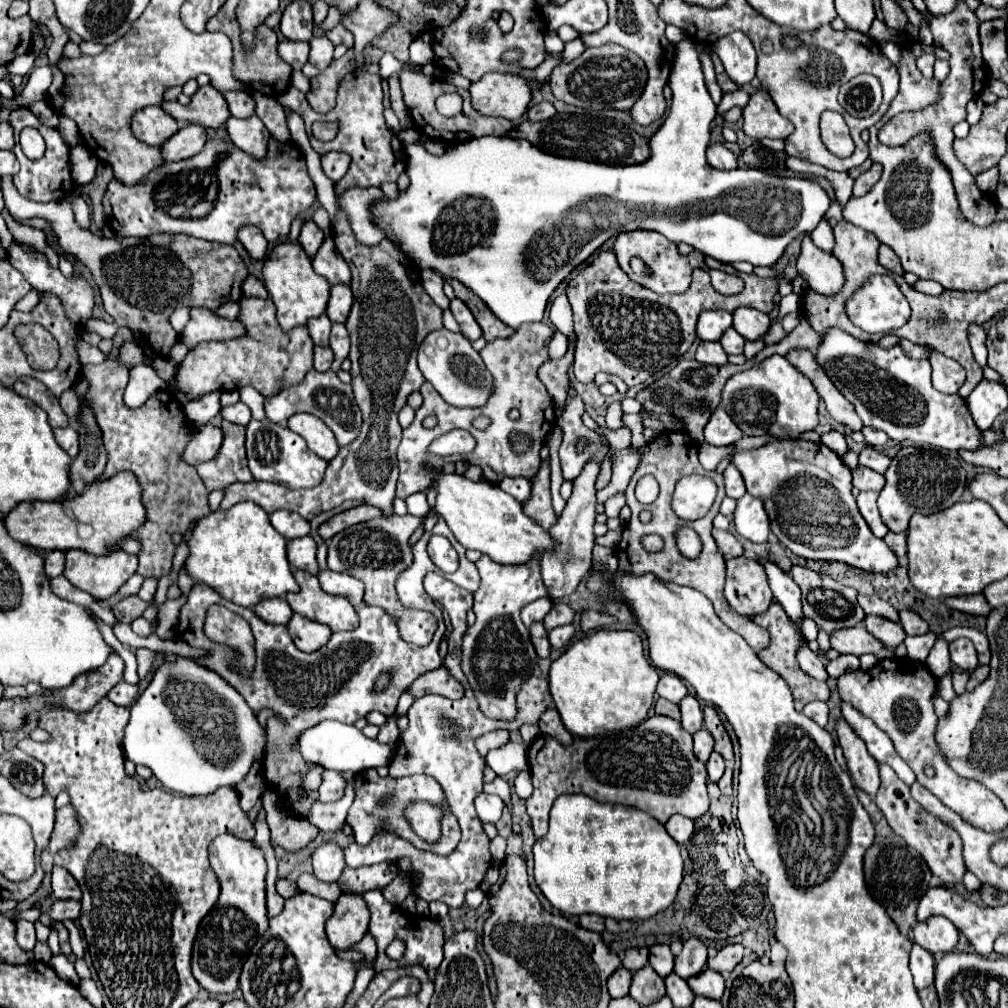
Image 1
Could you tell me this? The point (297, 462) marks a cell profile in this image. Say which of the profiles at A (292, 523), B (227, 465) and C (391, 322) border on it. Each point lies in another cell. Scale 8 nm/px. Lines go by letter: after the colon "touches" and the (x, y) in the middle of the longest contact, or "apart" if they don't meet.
A: apart
B: touches (246, 454)
C: touches (294, 488)

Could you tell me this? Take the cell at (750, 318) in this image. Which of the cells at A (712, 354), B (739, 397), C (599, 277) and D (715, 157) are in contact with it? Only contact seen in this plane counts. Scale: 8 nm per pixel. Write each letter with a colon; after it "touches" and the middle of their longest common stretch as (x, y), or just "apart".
A: apart
B: apart
C: touches (749, 306)
D: apart

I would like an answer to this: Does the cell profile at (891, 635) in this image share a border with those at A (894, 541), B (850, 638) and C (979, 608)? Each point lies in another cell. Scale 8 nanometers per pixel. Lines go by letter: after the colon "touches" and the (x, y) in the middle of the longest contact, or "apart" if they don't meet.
A: apart
B: touches (877, 639)
C: apart

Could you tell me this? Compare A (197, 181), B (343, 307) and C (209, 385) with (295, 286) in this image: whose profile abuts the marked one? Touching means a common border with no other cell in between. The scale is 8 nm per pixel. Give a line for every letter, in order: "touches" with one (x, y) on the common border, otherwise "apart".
A: touches (279, 241)
B: touches (327, 305)
C: touches (293, 327)

